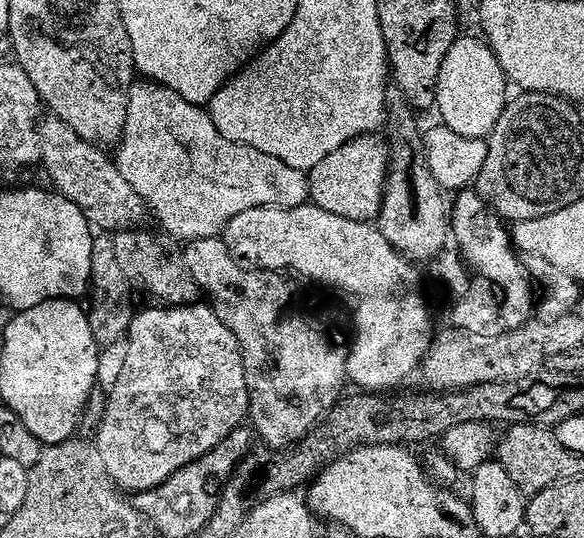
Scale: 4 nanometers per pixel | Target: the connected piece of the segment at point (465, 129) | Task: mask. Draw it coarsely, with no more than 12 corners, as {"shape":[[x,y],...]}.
{"shape":[[460,36],[435,109],[460,136],[487,139],[508,79],[489,45]]}

